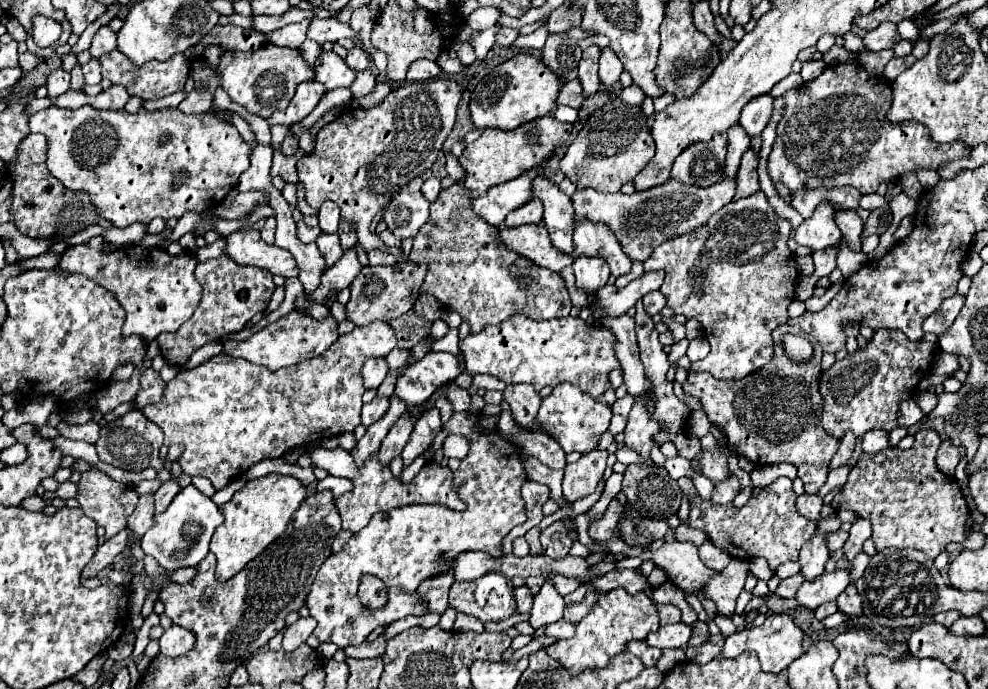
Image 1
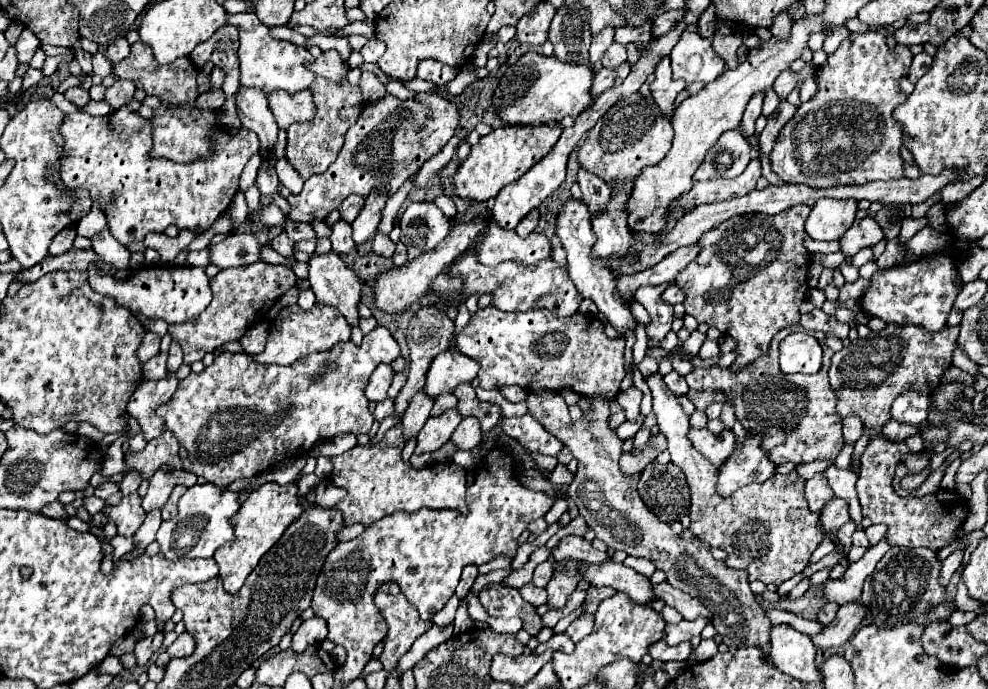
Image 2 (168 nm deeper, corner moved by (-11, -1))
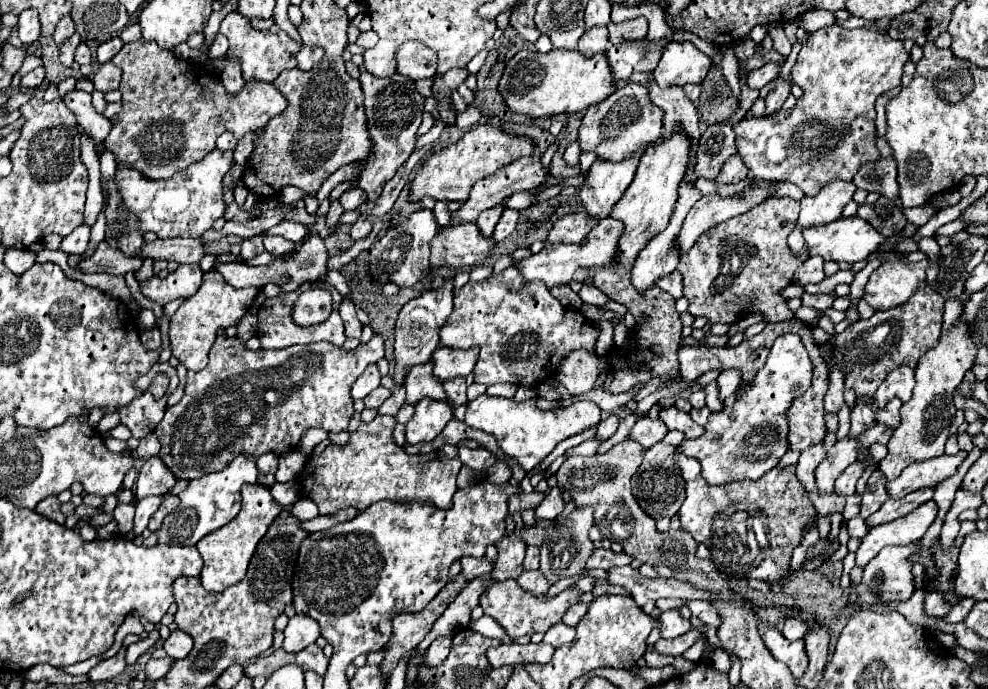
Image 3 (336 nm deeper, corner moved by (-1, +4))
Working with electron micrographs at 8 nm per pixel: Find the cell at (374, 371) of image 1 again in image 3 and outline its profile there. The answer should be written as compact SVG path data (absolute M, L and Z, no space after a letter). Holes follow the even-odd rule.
M369 364L365 368L365 372L357 378L357 382L353 384L351 388L351 398L353 400L363 400L369 392L373 392L377 386L379 386L379 380L381 380L381 374L377 370L377 364Z

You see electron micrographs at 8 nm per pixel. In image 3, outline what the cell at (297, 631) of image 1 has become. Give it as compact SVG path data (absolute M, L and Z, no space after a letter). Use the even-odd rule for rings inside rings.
M297 614L297 616L289 618L289 624L283 632L285 632L283 650L285 652L295 652L295 650L301 652L303 648L307 648L309 644L313 644L319 638L319 624L311 616Z

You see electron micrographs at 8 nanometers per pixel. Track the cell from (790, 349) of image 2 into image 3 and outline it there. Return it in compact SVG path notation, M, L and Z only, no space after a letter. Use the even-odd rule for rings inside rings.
M793 332L779 336L769 352L769 358L765 366L757 372L753 378L753 386L747 394L741 398L729 396L725 398L723 412L713 412L709 416L709 422L705 424L705 434L697 440L683 440L681 450L687 456L693 456L701 464L701 476L709 484L725 484L725 482L735 482L735 480L757 480L771 468L779 464L779 458L787 452L787 420L785 420L785 410L789 408L791 400L799 398L811 384L811 360L807 356L807 350L801 344L801 338Z

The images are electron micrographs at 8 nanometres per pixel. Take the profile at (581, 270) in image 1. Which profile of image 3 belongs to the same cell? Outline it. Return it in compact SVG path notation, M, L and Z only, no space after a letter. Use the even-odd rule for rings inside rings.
M643 150L635 152L631 158L623 162L603 162L595 160L589 168L583 186L579 188L579 196L589 218L603 220L611 216L611 210L621 200L631 180L635 178L635 170L639 164Z

